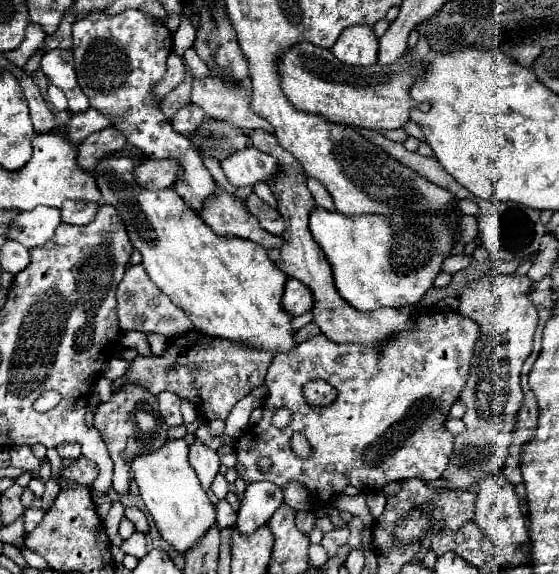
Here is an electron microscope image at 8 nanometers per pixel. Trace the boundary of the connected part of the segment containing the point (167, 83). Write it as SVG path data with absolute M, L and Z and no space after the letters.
M170 54L168 56L168 74L166 74L166 78L160 80L160 86L156 88L156 96L164 98L168 92L172 92L184 80L184 76L186 76L184 62L176 54Z

